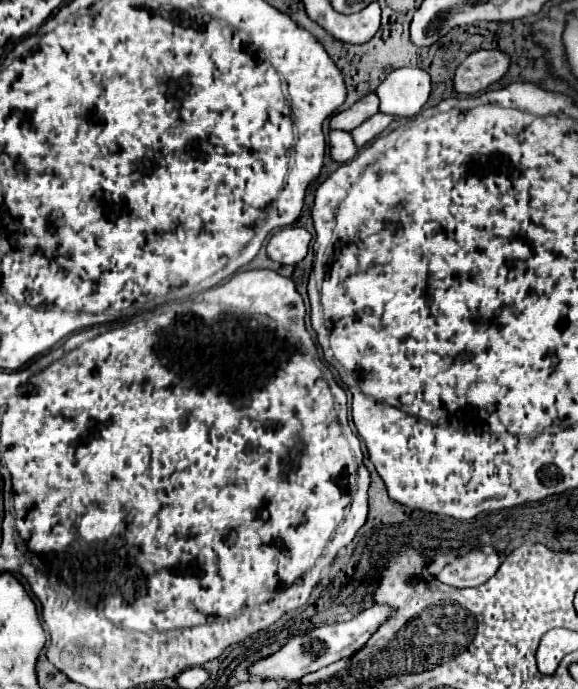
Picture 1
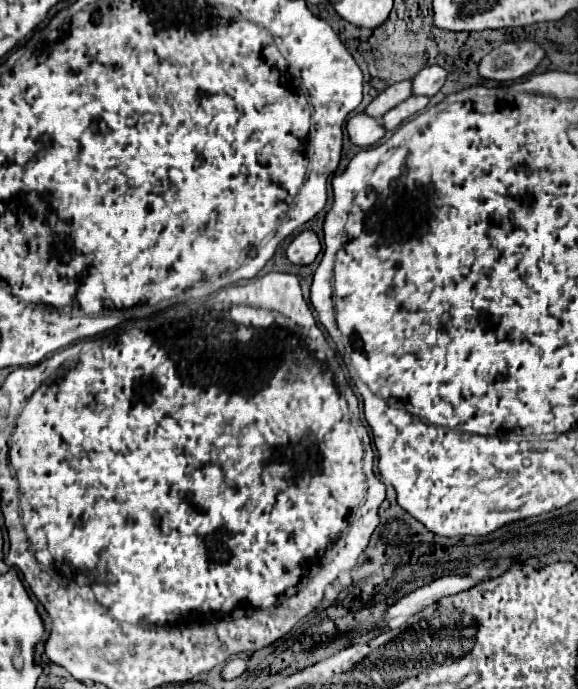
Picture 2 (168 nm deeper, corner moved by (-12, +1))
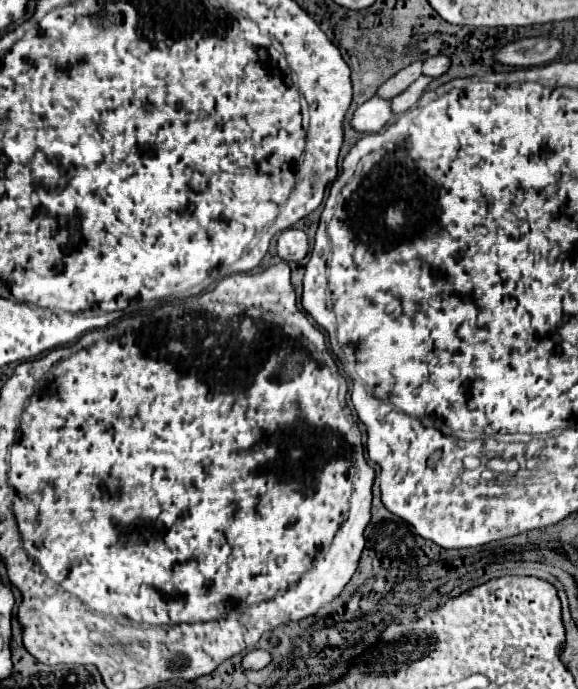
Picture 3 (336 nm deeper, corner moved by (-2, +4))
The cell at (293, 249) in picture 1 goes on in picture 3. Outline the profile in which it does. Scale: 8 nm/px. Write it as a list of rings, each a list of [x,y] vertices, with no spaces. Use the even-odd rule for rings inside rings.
[[[284,230],[278,238],[278,256],[286,262],[300,262],[308,248],[308,236],[302,230]]]

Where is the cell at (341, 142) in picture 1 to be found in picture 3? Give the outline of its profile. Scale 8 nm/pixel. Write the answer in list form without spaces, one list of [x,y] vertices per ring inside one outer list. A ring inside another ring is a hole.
[[[374,96],[356,108],[350,118],[350,126],[356,132],[378,132],[386,126],[386,122],[392,120],[392,116],[394,114],[390,112],[390,102]]]

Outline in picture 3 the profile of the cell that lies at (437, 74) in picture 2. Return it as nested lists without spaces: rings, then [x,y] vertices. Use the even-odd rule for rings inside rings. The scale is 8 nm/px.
[[[434,56],[422,64],[422,74],[430,78],[438,78],[448,70],[448,66],[450,66],[450,60],[446,56]]]

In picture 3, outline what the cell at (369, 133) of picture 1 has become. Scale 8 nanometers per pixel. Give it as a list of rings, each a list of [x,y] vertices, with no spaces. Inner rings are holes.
[[[420,76],[408,90],[404,90],[404,92],[398,94],[398,96],[394,96],[394,98],[390,100],[390,108],[392,108],[392,112],[394,112],[394,114],[402,114],[402,112],[410,110],[410,108],[420,100],[420,96],[424,94],[424,90],[428,88],[430,82],[432,82],[432,78]]]

